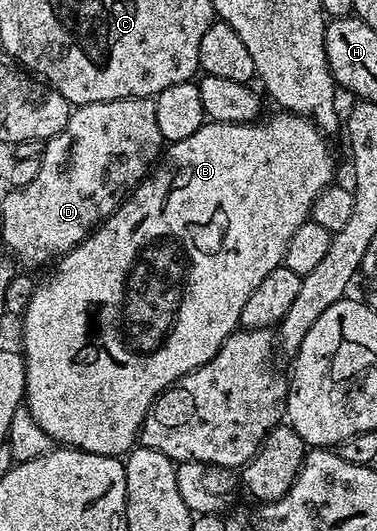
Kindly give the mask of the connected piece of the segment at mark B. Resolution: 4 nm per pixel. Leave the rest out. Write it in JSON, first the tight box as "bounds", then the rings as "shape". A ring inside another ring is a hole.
{"bounds":[20,112,334,456],"shape":[[[277,112],[274,118],[267,118],[268,117],[255,122],[206,121],[205,125],[199,128],[199,132],[191,132],[191,136],[187,136],[187,140],[179,140],[178,142],[172,143],[172,145],[164,151],[160,161],[150,169],[149,173],[142,178],[140,184],[133,189],[132,194],[121,203],[119,209],[117,209],[107,221],[101,223],[88,238],[84,238],[74,250],[62,254],[56,265],[52,267],[52,269],[54,268],[53,275],[51,275],[42,286],[40,283],[40,285],[34,289],[31,300],[27,304],[23,317],[20,319],[20,322],[22,321],[21,342],[25,345],[25,350],[23,349],[23,357],[25,359],[25,397],[23,402],[24,405],[29,407],[29,412],[34,418],[35,424],[37,424],[54,443],[74,450],[86,450],[92,454],[112,454],[114,456],[128,455],[131,449],[131,443],[129,443],[129,382],[161,382],[160,384],[172,384],[179,381],[185,374],[189,374],[193,370],[198,370],[200,366],[207,364],[207,360],[211,360],[215,356],[215,352],[219,352],[223,340],[227,340],[227,336],[231,336],[233,331],[241,326],[243,304],[247,304],[247,300],[251,300],[251,292],[255,292],[255,288],[259,288],[259,284],[263,284],[264,278],[267,277],[267,272],[271,272],[276,266],[284,263],[287,244],[291,244],[291,236],[295,236],[295,232],[298,231],[299,227],[303,225],[304,222],[310,221],[313,212],[313,201],[315,201],[315,199],[321,195],[321,192],[326,190],[334,181],[333,154],[329,151],[328,144],[325,143],[325,141],[327,141],[326,135],[317,129],[314,122],[310,122],[307,118],[302,118],[300,114]]]}

